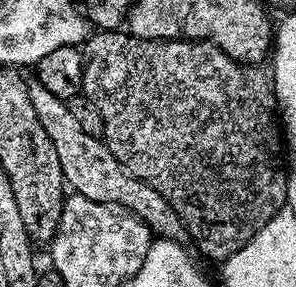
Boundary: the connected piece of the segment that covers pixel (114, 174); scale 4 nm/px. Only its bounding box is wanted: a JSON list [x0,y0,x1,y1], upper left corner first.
[29,81,188,244]

